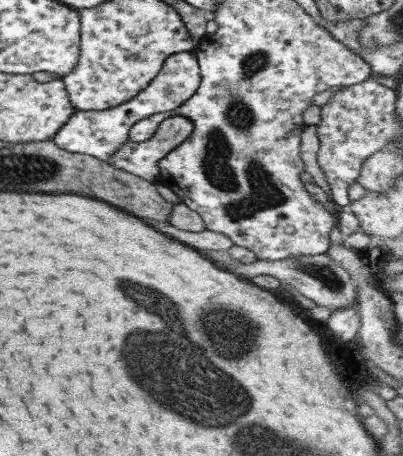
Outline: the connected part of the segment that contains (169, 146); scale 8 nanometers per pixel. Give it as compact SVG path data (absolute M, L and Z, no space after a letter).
M170 116L160 122L160 126L150 138L144 142L128 140L110 157L111 165L129 172L146 181L155 183L159 177L159 162L174 148L182 144L193 131L193 124L184 116Z

